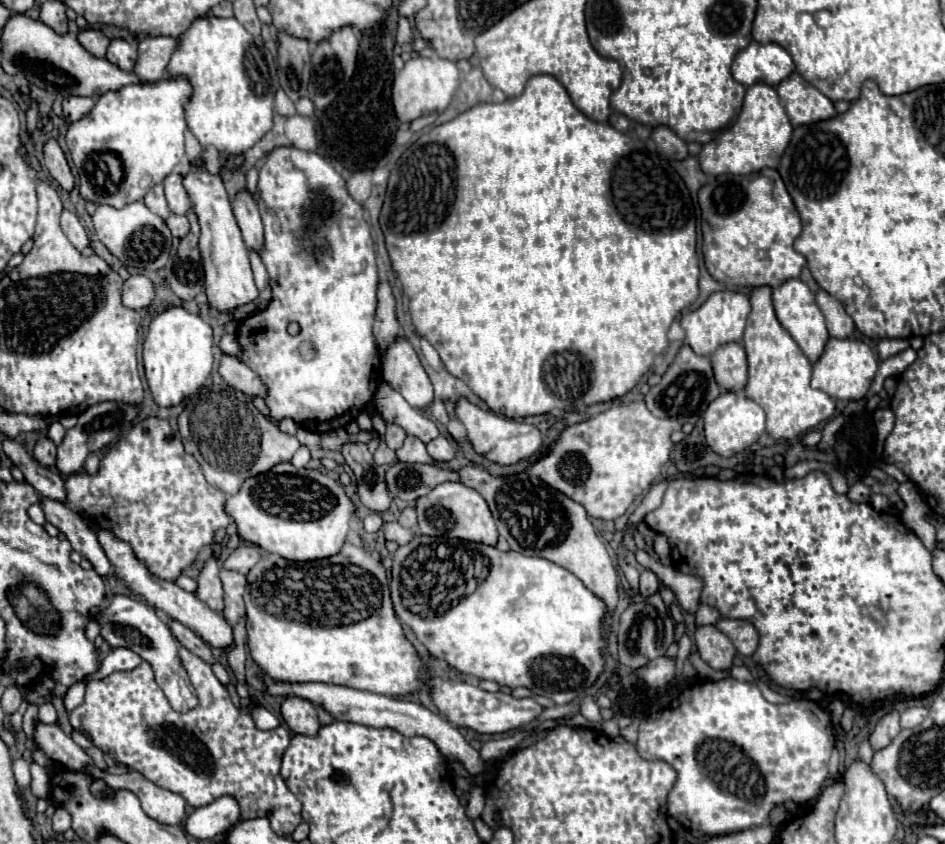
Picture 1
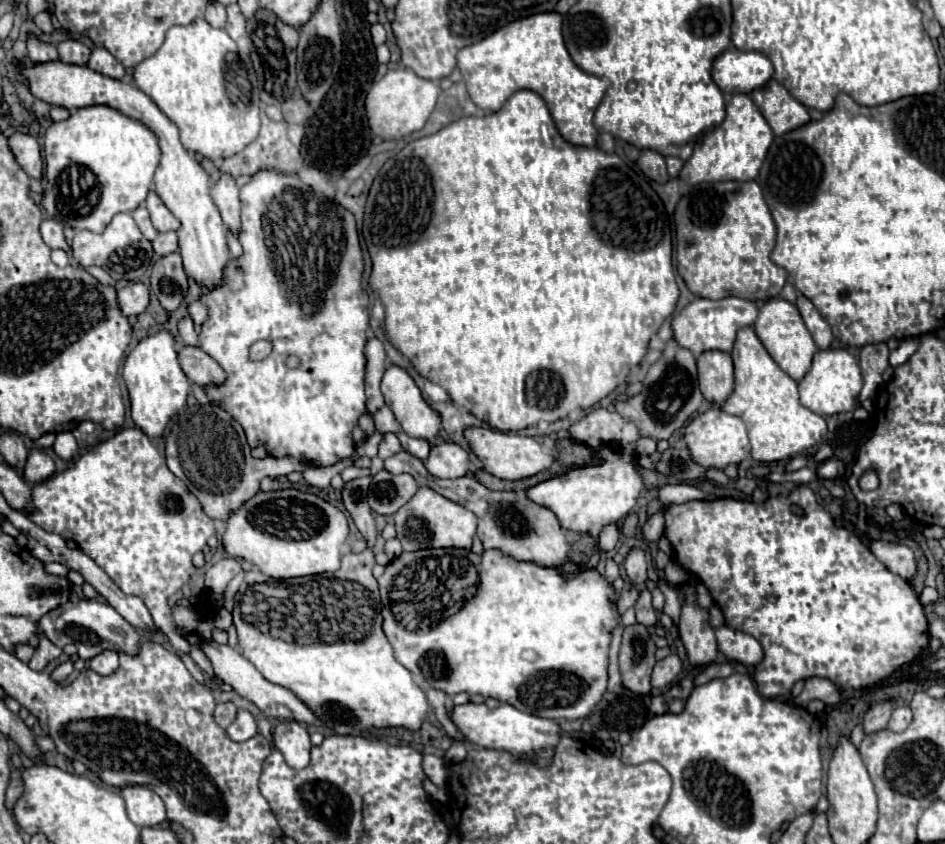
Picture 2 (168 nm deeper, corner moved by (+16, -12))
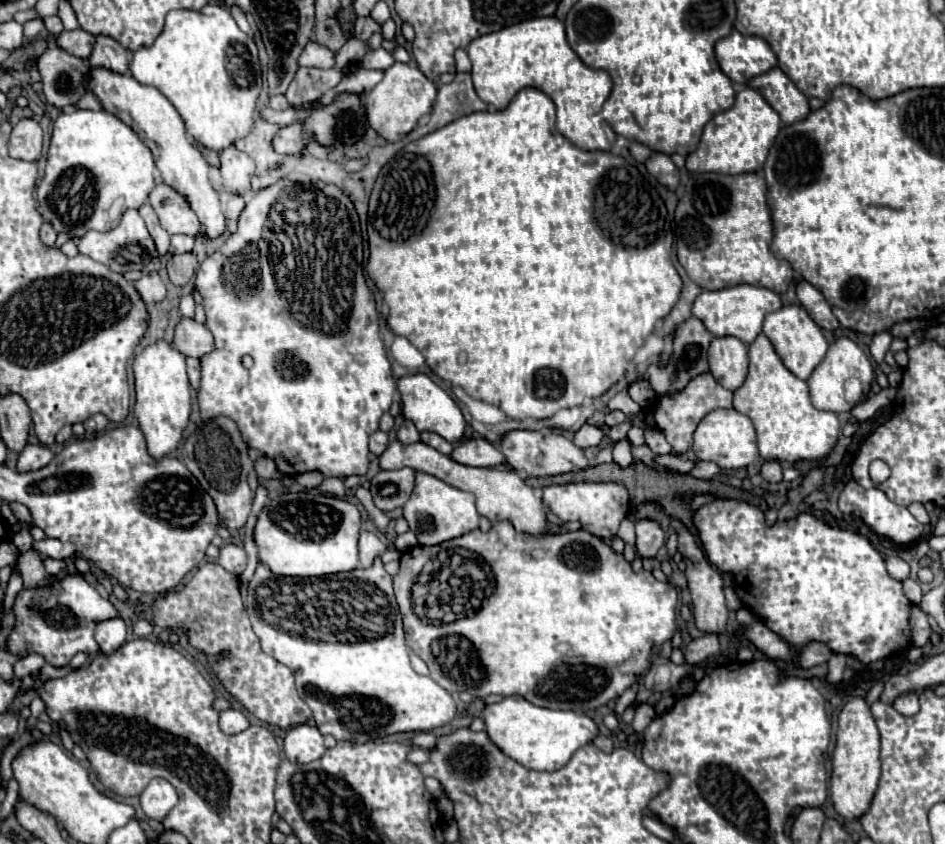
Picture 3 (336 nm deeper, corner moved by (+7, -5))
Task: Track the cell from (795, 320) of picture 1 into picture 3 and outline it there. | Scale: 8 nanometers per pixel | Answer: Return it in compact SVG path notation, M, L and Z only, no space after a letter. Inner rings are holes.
M783 305L781 309L769 313L763 321L763 333L773 343L785 367L799 379L807 379L827 353L827 339L823 335L823 329L809 317L809 313L801 305Z

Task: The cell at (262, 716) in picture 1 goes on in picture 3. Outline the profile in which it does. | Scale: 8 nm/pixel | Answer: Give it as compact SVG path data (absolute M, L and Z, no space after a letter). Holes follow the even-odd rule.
M229 709L220 712L219 725L221 725L221 729L223 729L225 733L233 735L233 733L245 731L251 723L249 723L249 719L246 718L242 711Z

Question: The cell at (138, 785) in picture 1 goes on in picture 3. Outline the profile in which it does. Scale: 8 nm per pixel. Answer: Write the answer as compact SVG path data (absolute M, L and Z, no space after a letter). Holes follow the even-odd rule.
M153 779L141 793L141 809L147 817L163 821L171 807L177 805L177 791L165 779Z

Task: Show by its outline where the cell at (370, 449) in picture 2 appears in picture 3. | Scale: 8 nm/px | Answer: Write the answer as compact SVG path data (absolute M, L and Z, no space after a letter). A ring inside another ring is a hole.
M415 373L415 375L399 377L397 379L397 389L399 389L399 395L401 395L401 403L403 403L403 417L409 419L409 421L413 421L419 431L437 433L437 435L445 437L449 443L455 443L455 441L459 441L463 437L463 431L465 431L467 423L465 423L465 419L461 415L461 409L427 375Z

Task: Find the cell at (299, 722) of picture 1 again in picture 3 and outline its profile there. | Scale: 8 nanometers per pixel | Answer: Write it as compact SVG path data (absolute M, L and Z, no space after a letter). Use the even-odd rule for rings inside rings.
M311 723L295 725L287 731L283 741L285 757L293 763L311 763L325 753L323 735Z

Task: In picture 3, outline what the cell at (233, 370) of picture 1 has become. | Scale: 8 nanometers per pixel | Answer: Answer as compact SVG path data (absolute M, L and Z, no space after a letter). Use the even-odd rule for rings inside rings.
M181 319L177 329L175 329L175 339L173 345L185 355L185 357L195 357L203 359L209 355L213 347L213 335L205 325L199 325L195 319Z

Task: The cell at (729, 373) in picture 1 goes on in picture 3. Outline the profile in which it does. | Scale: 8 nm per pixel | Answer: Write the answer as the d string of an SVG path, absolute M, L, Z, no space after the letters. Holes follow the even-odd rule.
M715 337L709 345L709 369L715 381L735 391L747 377L747 345L735 337Z

